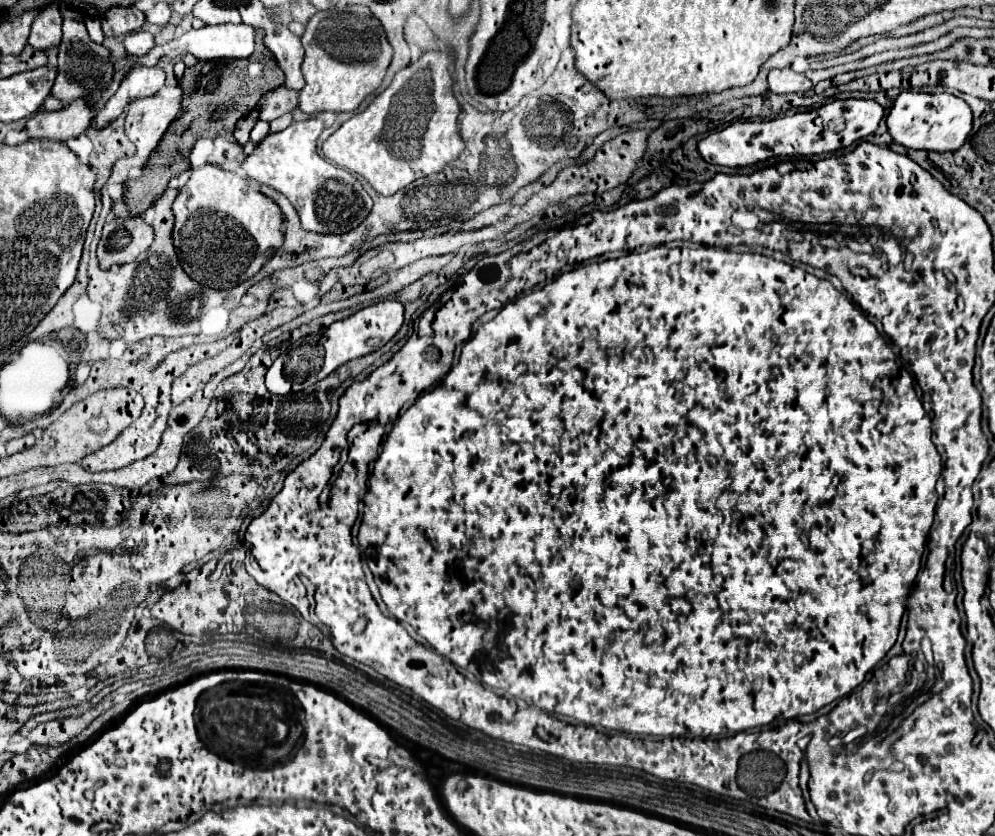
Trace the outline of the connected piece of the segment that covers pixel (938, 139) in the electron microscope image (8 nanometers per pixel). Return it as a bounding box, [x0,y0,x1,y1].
[887,90,973,152]

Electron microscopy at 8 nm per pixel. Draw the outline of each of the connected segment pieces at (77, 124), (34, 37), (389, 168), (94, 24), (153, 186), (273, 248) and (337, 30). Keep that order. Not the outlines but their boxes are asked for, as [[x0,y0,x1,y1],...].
[[25,100,93,142],[29,6,63,50],[323,50,465,196],[84,17,105,44],[123,32,285,216],[171,164,283,290],[299,6,393,114]]

